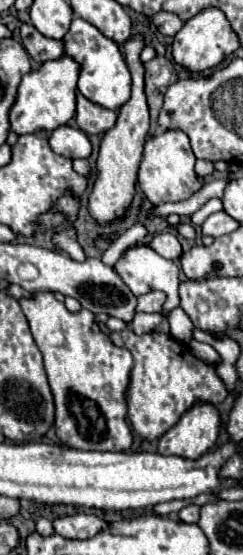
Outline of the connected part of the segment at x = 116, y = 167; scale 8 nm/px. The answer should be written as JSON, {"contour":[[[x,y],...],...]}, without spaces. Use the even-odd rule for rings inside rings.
{"contour":[[[132,36],[124,44],[124,56],[132,74],[132,96],[130,100],[118,110],[118,120],[112,130],[108,130],[102,138],[100,144],[100,154],[96,162],[96,182],[94,190],[88,200],[88,210],[92,218],[96,218],[98,224],[108,224],[114,218],[122,216],[124,210],[130,206],[136,190],[136,172],[142,160],[144,152],[144,142],[146,142],[146,132],[150,126],[150,116],[148,116],[148,106],[146,106],[146,96],[144,96],[144,66],[140,62],[140,50],[144,48],[144,40],[140,36]]]}

